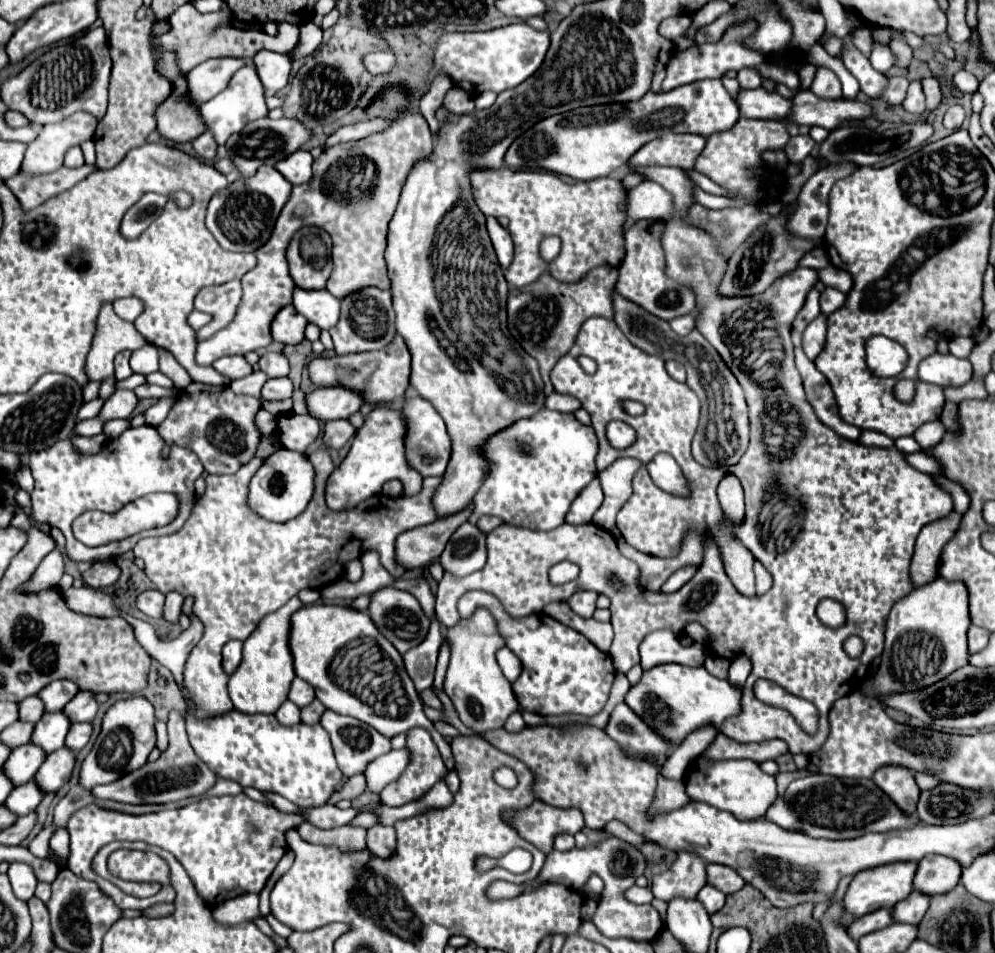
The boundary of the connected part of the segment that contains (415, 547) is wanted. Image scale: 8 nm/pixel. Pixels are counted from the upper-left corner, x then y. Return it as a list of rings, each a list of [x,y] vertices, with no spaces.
[[[473,504],[463,508],[451,516],[439,516],[435,522],[427,526],[417,526],[413,530],[403,532],[397,538],[397,562],[403,564],[407,570],[425,568],[433,558],[437,558],[443,550],[451,534],[469,520],[469,512]]]

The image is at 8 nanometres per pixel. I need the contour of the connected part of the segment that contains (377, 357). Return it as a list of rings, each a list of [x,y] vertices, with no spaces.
[[[397,334],[391,344],[377,352],[361,352],[361,354],[347,354],[335,358],[315,358],[309,364],[311,380],[317,386],[347,386],[365,396],[371,404],[391,402],[399,398],[409,388],[409,374],[411,374],[411,354],[405,340]]]

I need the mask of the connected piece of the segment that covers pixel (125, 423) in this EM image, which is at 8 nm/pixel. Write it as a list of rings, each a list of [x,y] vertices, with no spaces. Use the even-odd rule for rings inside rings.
[[[109,420],[105,422],[105,428],[103,428],[103,434],[107,438],[117,438],[123,430],[129,428],[129,420]]]

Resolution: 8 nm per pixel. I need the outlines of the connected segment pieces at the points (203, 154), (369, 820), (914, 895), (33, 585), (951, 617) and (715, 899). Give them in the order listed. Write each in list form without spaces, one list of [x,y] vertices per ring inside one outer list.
[[[205,132],[201,134],[197,140],[193,140],[193,148],[195,152],[199,154],[199,158],[203,158],[205,162],[213,162],[215,160],[215,154],[217,154],[217,142],[213,140],[213,134],[211,132]]]
[[[359,812],[349,824],[351,826],[359,826],[359,828],[371,828],[373,824],[377,824],[377,816],[369,814],[369,812]]]
[[[913,890],[907,900],[901,900],[901,904],[893,906],[893,918],[895,922],[905,922],[905,924],[919,924],[921,918],[925,916],[929,908],[931,896],[925,896],[923,892]]]
[[[53,550],[49,556],[43,558],[43,562],[33,572],[33,576],[17,592],[33,594],[33,592],[55,588],[59,584],[61,576],[63,576],[63,556],[57,550]]]
[[[939,576],[925,586],[913,588],[891,608],[879,672],[865,680],[861,690],[877,698],[879,694],[923,690],[943,680],[969,662],[969,624],[969,592],[963,582],[949,582]]]
[[[705,884],[705,886],[701,888],[701,892],[697,894],[697,898],[703,902],[703,906],[705,906],[705,910],[707,910],[709,914],[721,910],[723,904],[725,904],[725,894],[723,894],[719,888],[711,886],[711,884]]]

